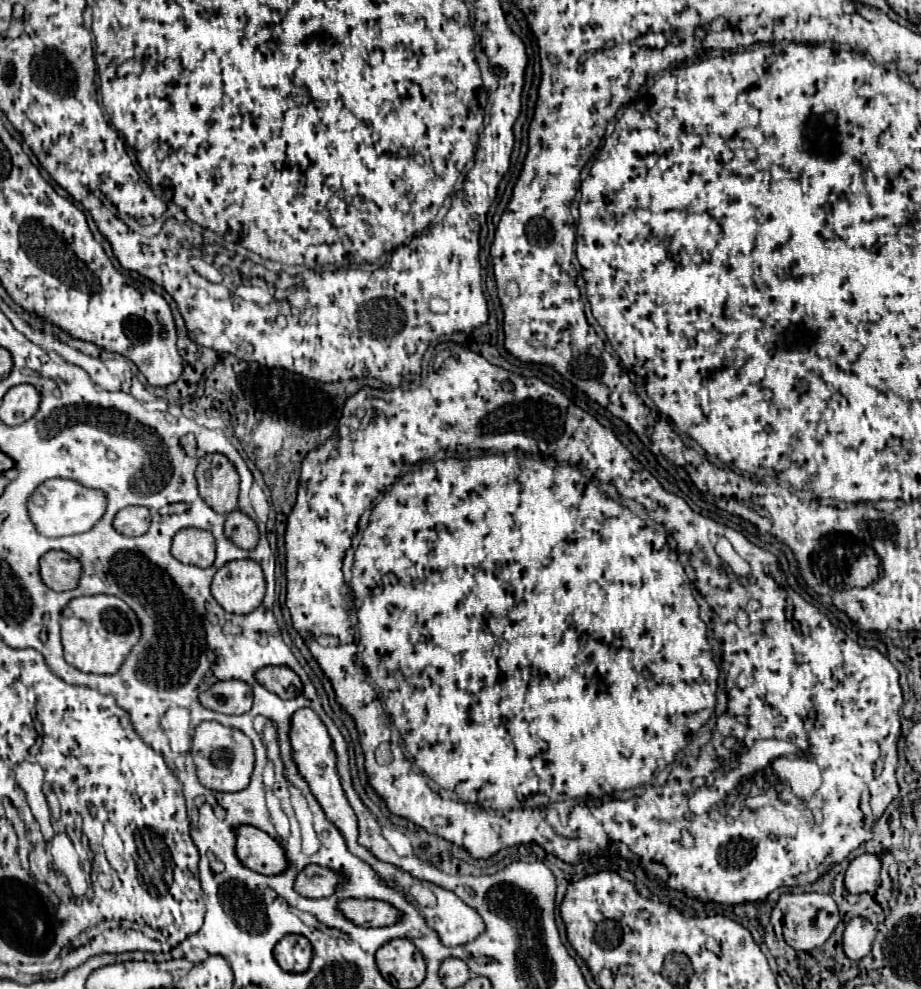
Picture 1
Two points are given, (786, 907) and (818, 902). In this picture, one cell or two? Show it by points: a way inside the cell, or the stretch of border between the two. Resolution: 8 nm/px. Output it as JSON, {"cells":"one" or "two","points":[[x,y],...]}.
{"cells":"one","points":[[784,903],[805,899]]}

